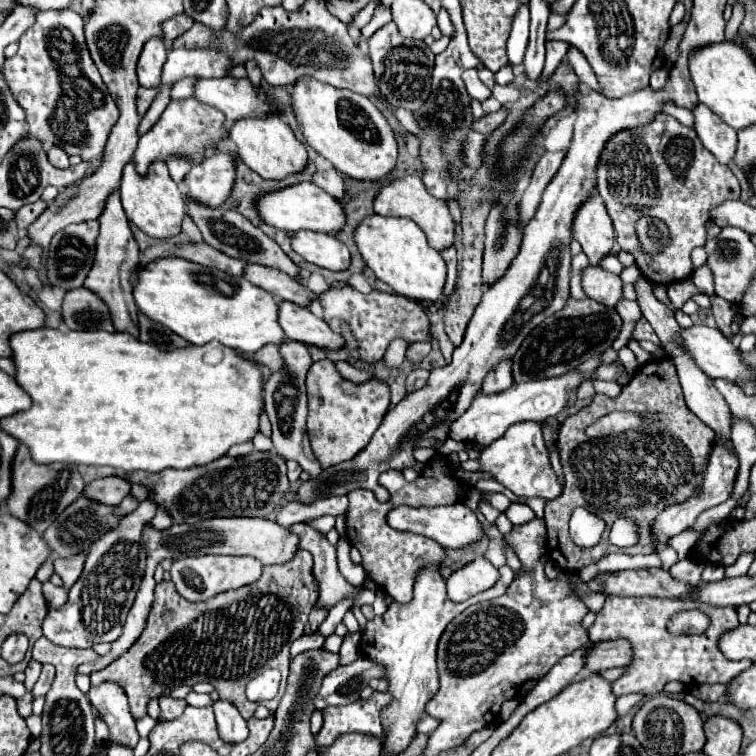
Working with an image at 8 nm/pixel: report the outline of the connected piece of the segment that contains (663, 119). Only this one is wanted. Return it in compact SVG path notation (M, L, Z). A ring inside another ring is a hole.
M663 112L649 126L623 130L607 142L607 146L601 154L599 166L597 166L597 190L599 190L599 194L607 206L607 212L613 220L619 246L635 256L635 264L639 266L641 274L645 278L649 278L649 282L665 284L665 286L685 280L693 274L691 250L695 246L701 246L707 242L705 224L711 218L711 210L715 208L715 204L739 198L739 182L733 176L733 172L727 166L719 164L711 156L709 150L705 150L705 146L697 138L695 130L681 126L673 116L663 114ZM641 216L659 218L669 228L669 238L671 238L669 244L665 244L655 254L641 250L641 242L635 232L635 224Z

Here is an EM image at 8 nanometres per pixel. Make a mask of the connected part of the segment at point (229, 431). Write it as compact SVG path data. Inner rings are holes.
M39 328L39 330L27 330L11 336L11 348L13 348L13 362L17 366L15 380L19 386L31 396L33 408L25 412L17 412L15 416L3 418L1 428L15 436L19 442L27 444L33 460L39 464L53 464L53 462L67 462L67 464L87 464L87 466L113 466L117 470L133 472L133 470L145 470L145 472L161 472L165 468L193 468L209 464L221 456L227 454L227 450L241 442L251 442L255 434L259 432L259 416L263 412L263 376L255 362L243 358L233 348L225 348L223 344L217 344L215 340L205 346L187 346L177 350L161 350L153 344L145 344L131 334L115 332L109 334L105 330L53 330L53 328Z

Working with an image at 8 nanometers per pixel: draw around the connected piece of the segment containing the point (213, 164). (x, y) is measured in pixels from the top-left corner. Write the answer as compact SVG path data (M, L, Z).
M217 152L191 168L185 178L187 196L217 208L229 198L233 180L237 180L235 158L231 154L227 156L223 152Z

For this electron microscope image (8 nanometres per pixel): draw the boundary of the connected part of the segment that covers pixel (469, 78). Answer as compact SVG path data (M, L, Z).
M475 68L465 70L465 72L461 74L461 80L463 80L465 88L467 88L467 94L469 94L473 100L483 102L483 100L487 100L487 98L491 96L491 90L489 90L481 80L479 80L479 76L477 76L477 70L475 70Z

